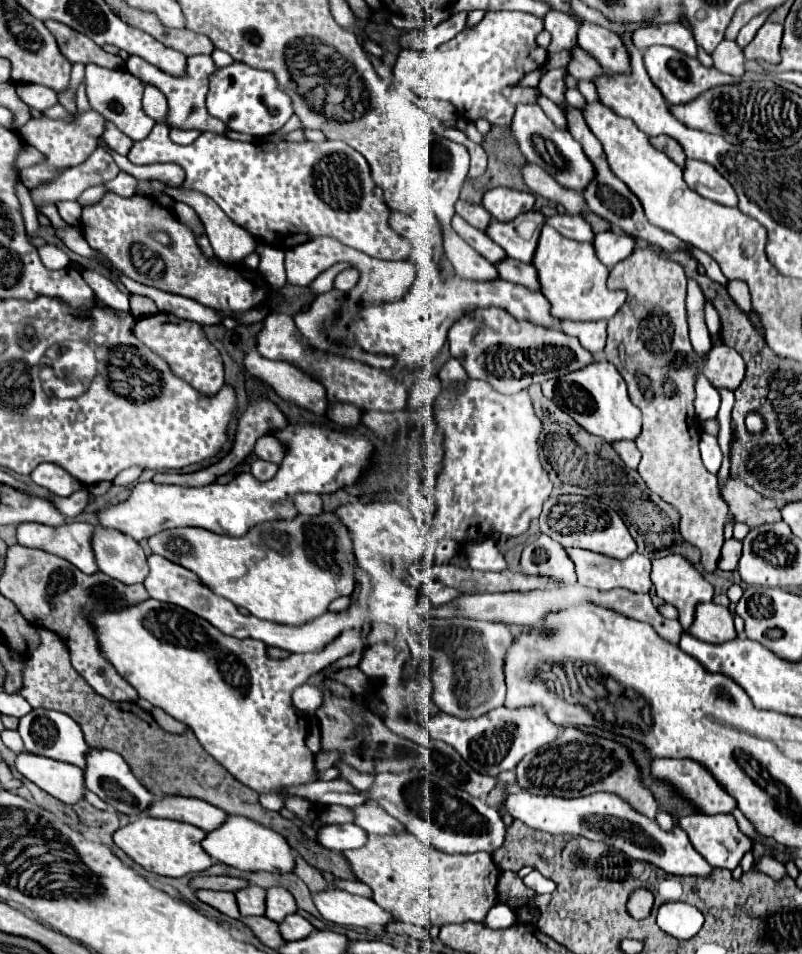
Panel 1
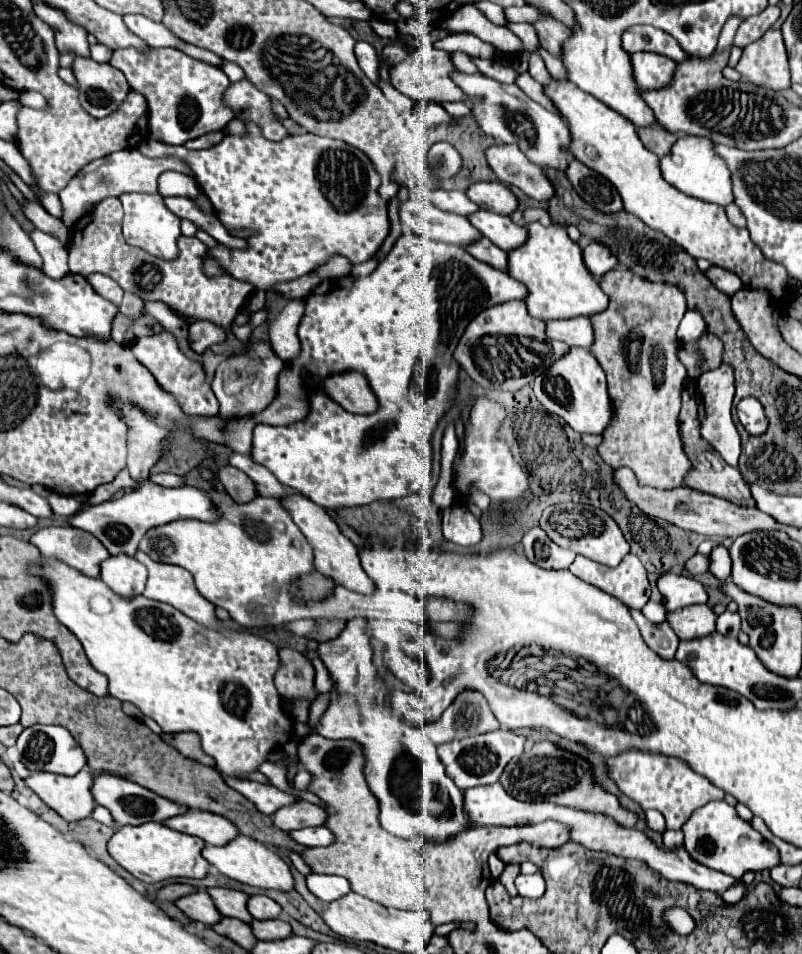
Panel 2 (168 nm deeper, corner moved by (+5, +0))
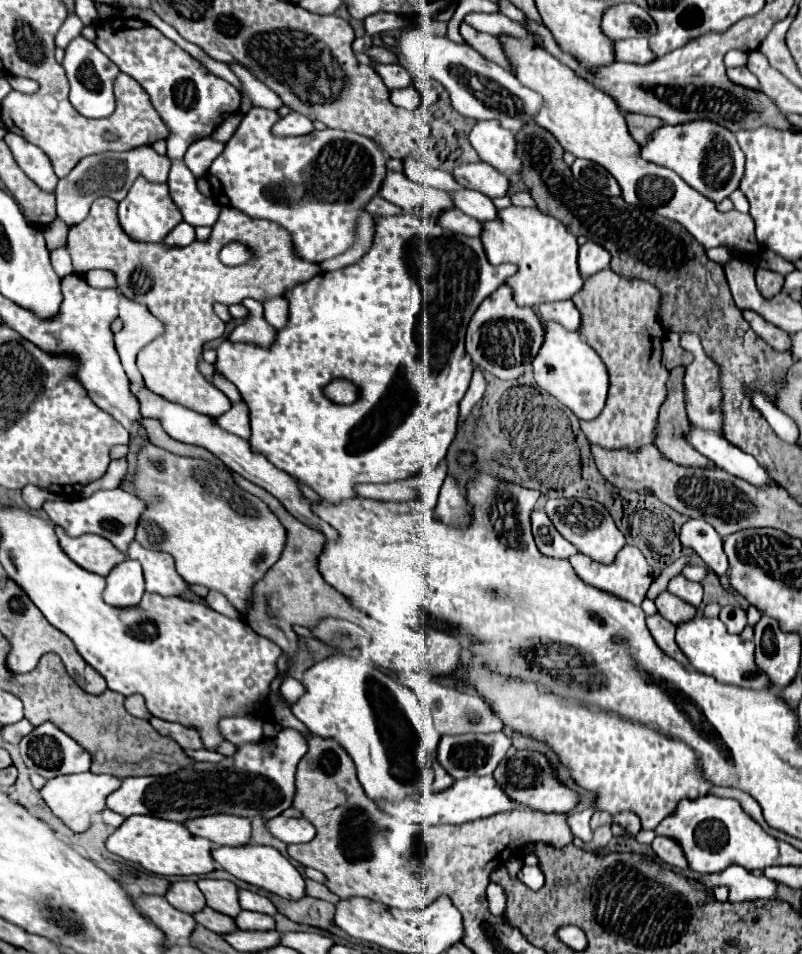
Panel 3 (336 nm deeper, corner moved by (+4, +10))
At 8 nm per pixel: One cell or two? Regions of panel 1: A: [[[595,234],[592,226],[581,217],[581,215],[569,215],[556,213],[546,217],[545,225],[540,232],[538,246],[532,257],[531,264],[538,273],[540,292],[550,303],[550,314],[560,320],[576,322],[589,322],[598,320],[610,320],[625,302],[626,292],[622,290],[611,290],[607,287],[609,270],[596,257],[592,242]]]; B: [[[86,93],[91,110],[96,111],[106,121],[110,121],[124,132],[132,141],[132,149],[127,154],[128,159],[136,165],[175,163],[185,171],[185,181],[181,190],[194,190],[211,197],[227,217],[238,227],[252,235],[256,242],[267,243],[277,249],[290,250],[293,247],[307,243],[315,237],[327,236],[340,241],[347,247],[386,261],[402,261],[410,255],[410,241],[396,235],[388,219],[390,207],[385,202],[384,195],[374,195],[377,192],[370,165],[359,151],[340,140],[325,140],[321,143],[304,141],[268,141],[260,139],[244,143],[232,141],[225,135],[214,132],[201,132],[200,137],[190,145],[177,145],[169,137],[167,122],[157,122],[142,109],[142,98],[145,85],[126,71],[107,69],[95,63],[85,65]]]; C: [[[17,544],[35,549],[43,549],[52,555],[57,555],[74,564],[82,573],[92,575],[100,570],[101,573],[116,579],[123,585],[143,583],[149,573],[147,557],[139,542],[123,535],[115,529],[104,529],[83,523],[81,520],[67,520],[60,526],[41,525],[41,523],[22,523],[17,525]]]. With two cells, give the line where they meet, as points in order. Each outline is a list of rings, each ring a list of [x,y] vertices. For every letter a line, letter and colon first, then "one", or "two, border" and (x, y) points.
A: two, border (545, 224), (549, 224), (558, 233), (568, 238), (591, 242)
B: two, border (157, 122), (143, 139), (134, 142)
C: two, border (95, 526), (92, 532), (91, 547), (96, 566), (99, 569)

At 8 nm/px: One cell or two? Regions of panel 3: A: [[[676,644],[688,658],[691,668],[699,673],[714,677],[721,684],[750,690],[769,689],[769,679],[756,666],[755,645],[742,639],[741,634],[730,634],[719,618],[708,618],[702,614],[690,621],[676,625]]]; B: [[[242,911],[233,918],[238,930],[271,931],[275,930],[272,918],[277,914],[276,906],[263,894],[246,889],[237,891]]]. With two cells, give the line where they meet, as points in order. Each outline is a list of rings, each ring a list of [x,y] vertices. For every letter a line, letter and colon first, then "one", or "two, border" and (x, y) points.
A: one
B: two, border (242, 910), (252, 910), (272, 916)

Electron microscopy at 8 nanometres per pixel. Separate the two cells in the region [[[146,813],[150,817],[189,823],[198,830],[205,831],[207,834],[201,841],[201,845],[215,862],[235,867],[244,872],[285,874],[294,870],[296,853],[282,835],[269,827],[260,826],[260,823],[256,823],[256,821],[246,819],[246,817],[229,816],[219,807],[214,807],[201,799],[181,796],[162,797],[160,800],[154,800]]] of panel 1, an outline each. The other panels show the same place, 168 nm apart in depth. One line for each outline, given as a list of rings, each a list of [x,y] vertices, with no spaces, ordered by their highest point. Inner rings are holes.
[[[167,796],[154,800],[146,813],[150,817],[189,823],[207,834],[221,827],[229,816],[219,807],[214,807],[206,801],[181,796]]]
[[[230,815],[221,827],[208,832],[201,841],[203,850],[208,852],[215,862],[235,867],[244,872],[267,872],[274,874],[291,873],[295,866],[295,852],[290,848],[286,839],[269,827],[260,826],[260,823]]]

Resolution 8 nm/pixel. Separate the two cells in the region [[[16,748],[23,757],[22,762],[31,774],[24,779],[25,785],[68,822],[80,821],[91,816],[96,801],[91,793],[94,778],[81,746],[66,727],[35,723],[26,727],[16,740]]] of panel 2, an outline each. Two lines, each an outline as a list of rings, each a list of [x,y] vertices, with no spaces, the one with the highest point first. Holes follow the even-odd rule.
[[[35,723],[31,727],[24,728],[16,740],[16,748],[21,753],[22,762],[29,771],[50,771],[50,773],[72,776],[88,766],[81,746],[75,742],[71,732],[60,725]]]
[[[88,766],[72,776],[50,771],[30,772],[27,779],[24,779],[25,785],[63,819],[76,822],[91,816],[96,801],[91,793],[94,776]]]

